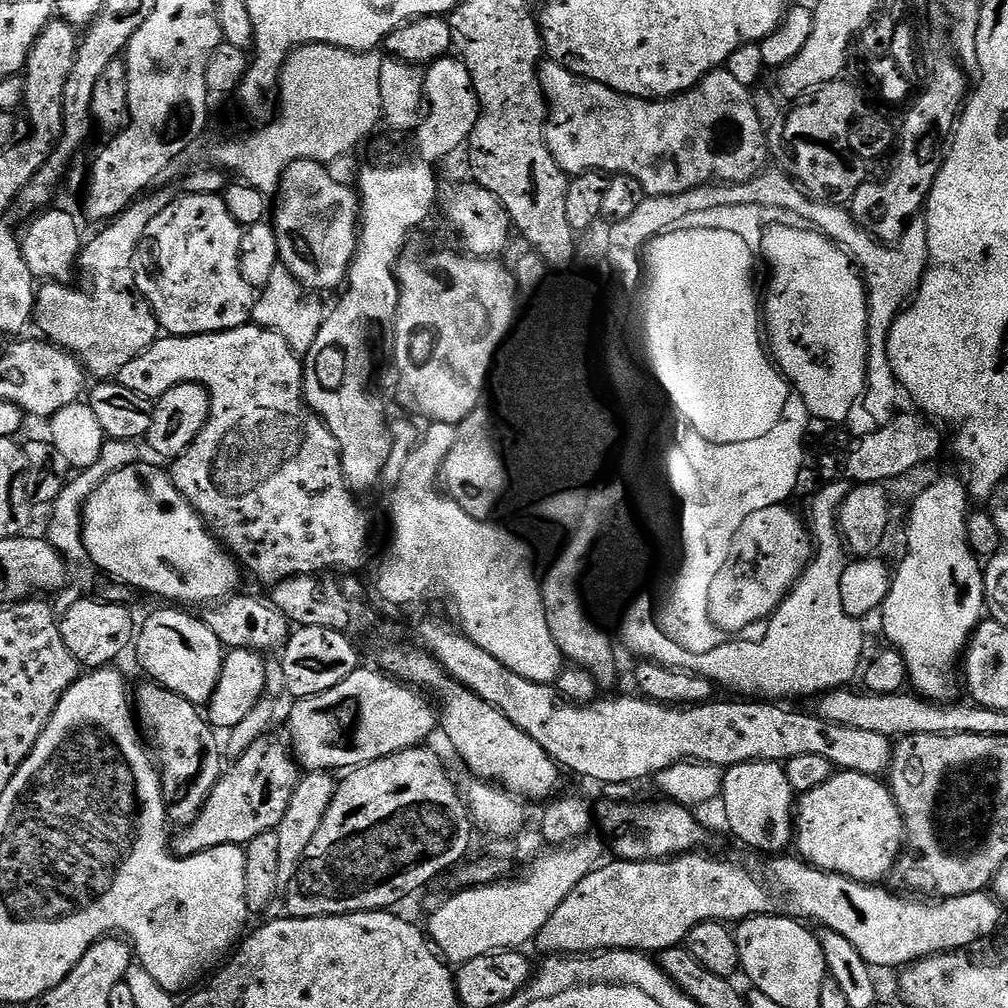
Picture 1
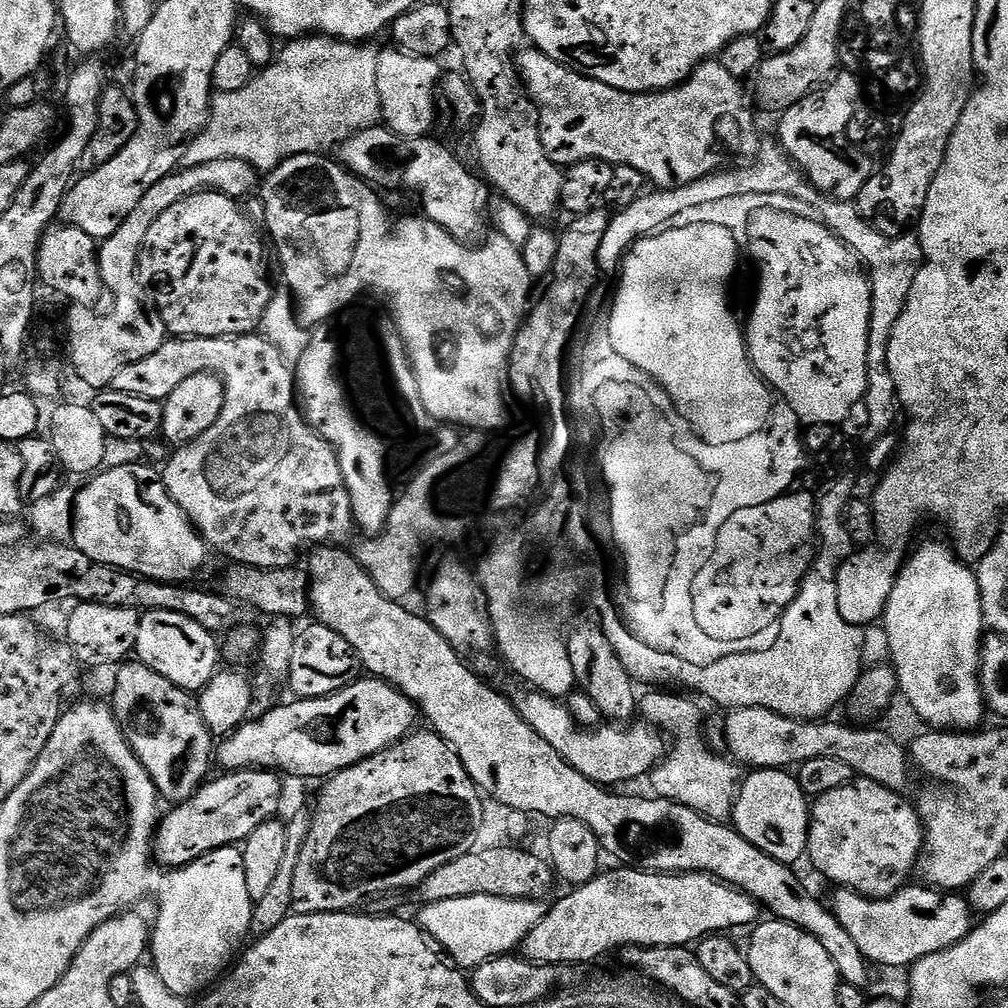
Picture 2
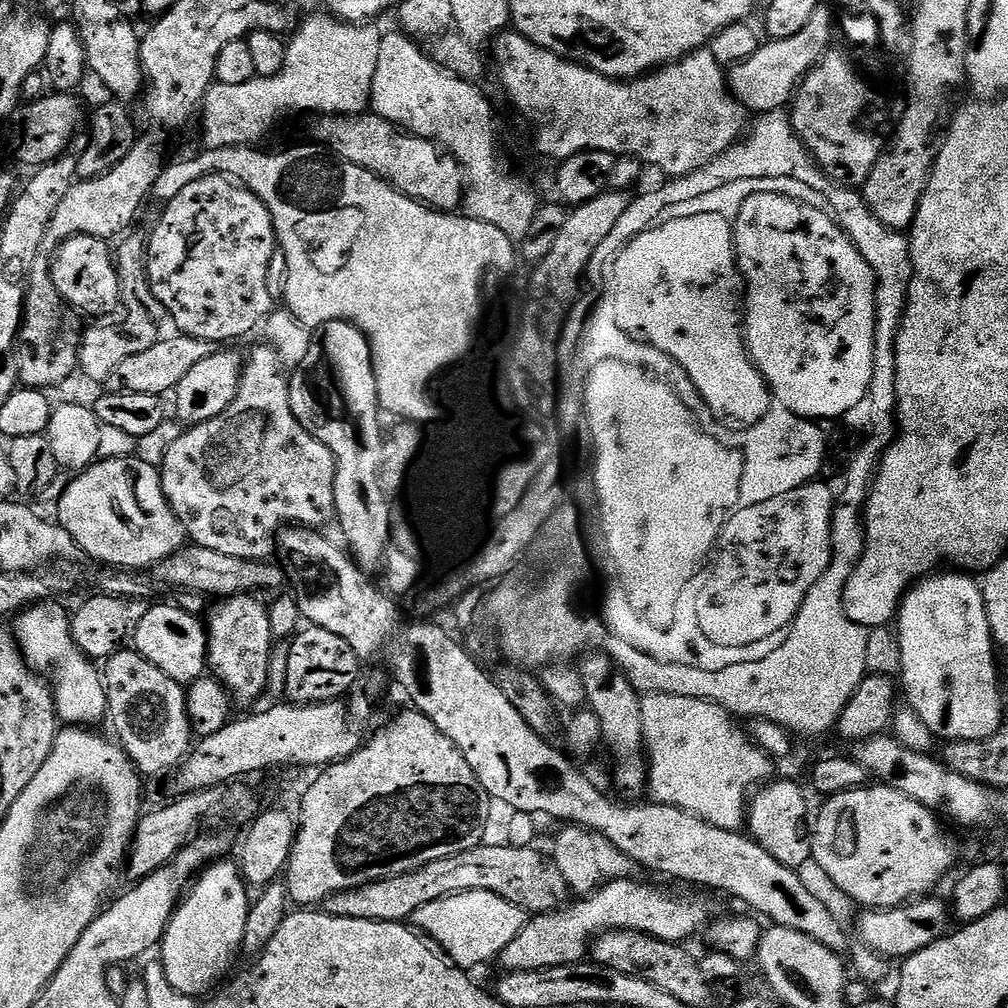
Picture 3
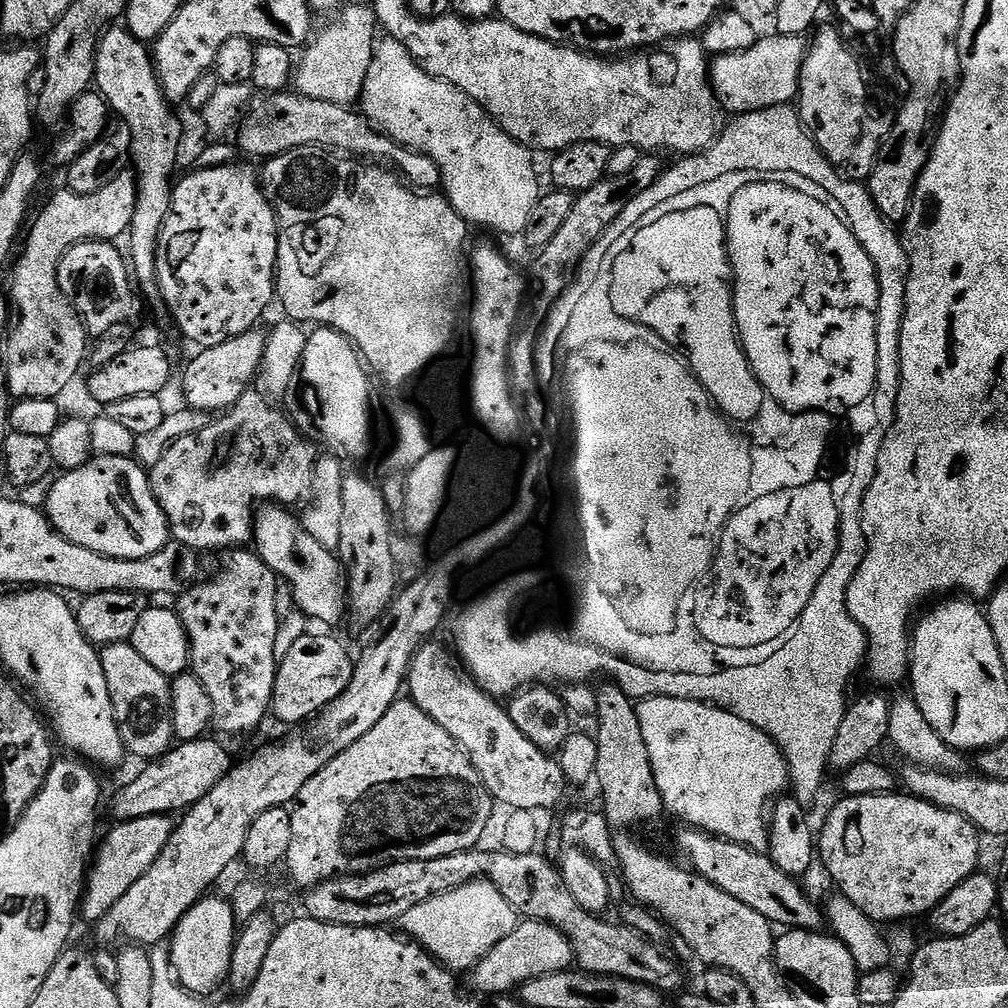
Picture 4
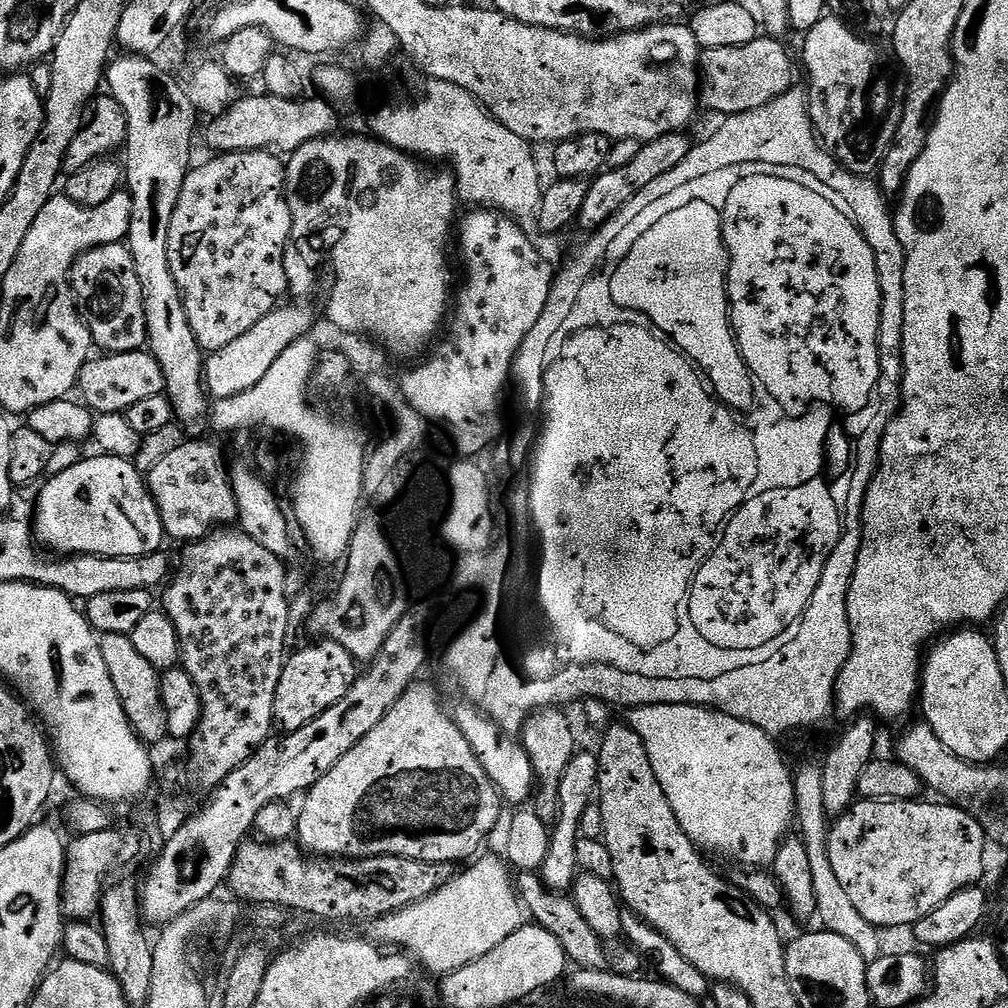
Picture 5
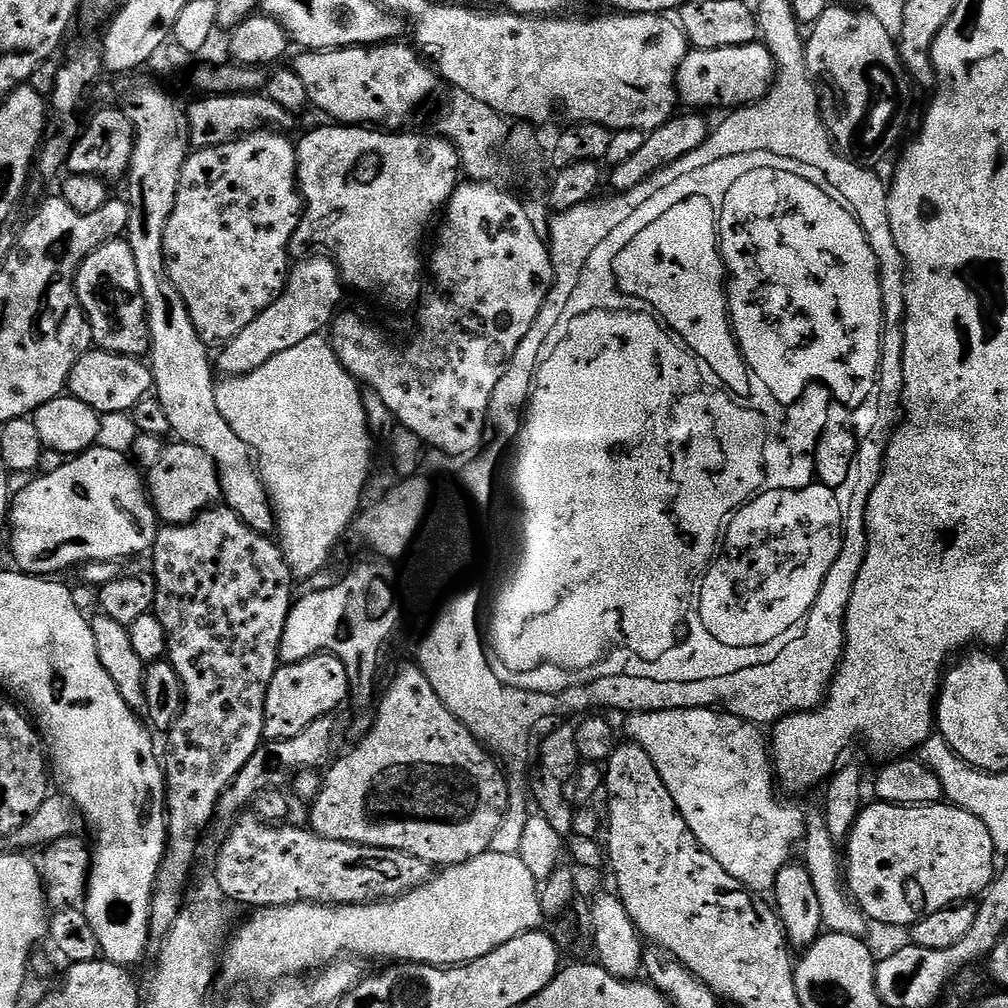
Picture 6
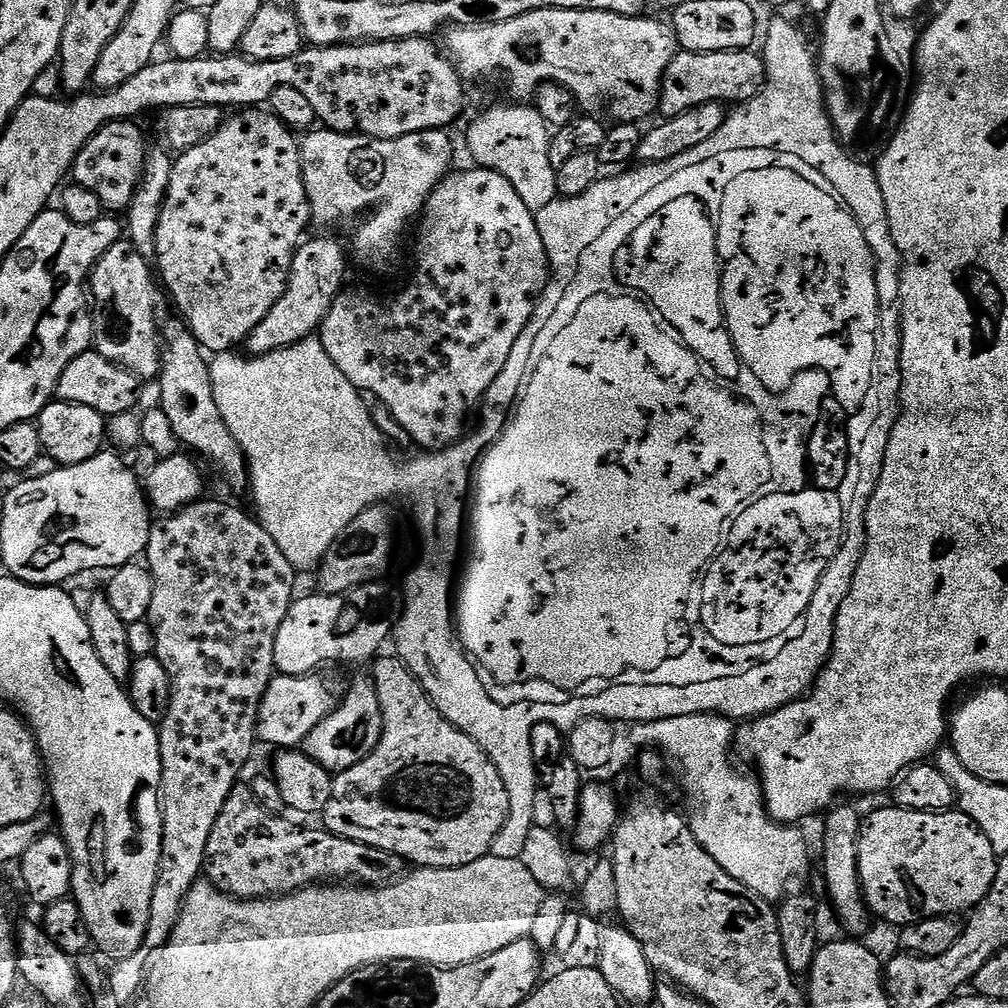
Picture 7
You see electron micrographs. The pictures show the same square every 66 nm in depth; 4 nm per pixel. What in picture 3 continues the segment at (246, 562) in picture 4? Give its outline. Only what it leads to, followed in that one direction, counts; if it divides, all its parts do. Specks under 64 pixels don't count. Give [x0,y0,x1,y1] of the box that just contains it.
[206,594,272,705]

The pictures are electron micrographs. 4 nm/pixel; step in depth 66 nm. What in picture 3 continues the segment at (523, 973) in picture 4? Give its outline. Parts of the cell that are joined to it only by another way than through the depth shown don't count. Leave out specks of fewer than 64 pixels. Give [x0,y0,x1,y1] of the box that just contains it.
[498,880,709,972]

